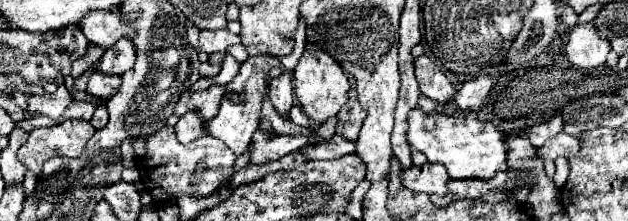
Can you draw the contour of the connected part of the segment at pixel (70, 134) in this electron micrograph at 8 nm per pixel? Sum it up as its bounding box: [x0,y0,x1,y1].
[17,120,95,178]

